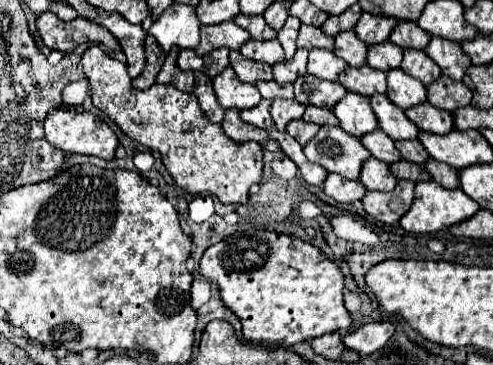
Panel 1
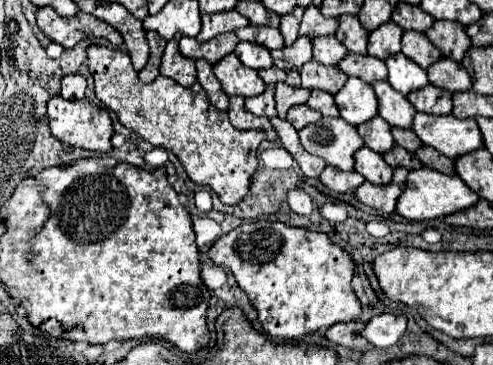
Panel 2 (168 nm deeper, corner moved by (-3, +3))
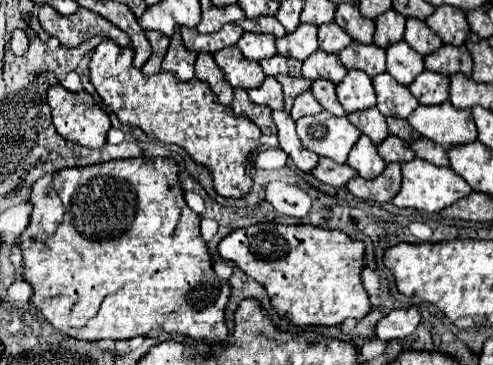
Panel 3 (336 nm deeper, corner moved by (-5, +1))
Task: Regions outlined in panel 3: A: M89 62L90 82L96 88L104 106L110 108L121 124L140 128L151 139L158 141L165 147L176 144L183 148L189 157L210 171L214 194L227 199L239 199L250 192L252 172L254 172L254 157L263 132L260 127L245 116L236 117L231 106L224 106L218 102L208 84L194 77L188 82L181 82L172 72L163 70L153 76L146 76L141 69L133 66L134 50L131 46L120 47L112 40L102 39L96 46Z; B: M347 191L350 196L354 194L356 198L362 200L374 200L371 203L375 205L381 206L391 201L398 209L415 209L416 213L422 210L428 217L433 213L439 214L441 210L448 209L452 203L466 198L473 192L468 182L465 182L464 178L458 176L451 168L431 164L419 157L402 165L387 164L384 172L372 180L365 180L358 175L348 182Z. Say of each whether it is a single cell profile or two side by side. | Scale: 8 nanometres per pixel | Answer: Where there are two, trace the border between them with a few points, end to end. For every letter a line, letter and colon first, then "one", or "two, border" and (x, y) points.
A: one
B: two, border (401, 165), (401, 185), (395, 196), (390, 200)

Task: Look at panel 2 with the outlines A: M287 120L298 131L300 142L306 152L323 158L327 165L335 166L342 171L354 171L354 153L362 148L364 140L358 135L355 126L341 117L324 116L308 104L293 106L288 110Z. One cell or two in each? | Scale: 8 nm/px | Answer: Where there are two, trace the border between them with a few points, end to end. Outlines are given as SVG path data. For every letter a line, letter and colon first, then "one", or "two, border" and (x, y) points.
A: two, border (322, 114), (313, 123), (308, 123), (297, 130)

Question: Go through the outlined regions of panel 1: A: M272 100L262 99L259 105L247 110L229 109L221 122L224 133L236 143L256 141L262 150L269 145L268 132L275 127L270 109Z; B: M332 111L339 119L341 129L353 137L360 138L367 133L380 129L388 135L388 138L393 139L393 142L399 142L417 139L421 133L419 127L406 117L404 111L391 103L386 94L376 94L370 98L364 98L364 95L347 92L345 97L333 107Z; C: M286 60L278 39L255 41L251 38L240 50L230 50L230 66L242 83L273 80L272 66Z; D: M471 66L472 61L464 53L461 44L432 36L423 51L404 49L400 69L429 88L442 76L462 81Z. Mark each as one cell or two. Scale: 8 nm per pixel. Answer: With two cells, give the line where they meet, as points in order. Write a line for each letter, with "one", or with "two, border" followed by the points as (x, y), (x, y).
A: two, border (240, 111), (239, 115), (246, 122), (268, 131)
B: two, border (370, 98), (369, 104), (380, 128)
C: two, border (240, 50), (240, 53), (246, 58), (267, 62), (272, 65)
D: two, border (424, 50), (440, 69), (442, 75)

